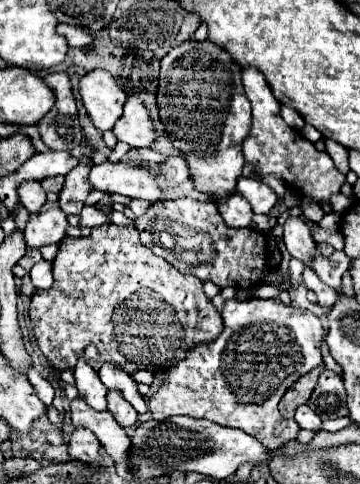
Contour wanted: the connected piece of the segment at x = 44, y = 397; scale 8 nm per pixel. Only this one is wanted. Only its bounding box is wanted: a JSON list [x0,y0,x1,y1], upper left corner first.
[26,368,54,406]

